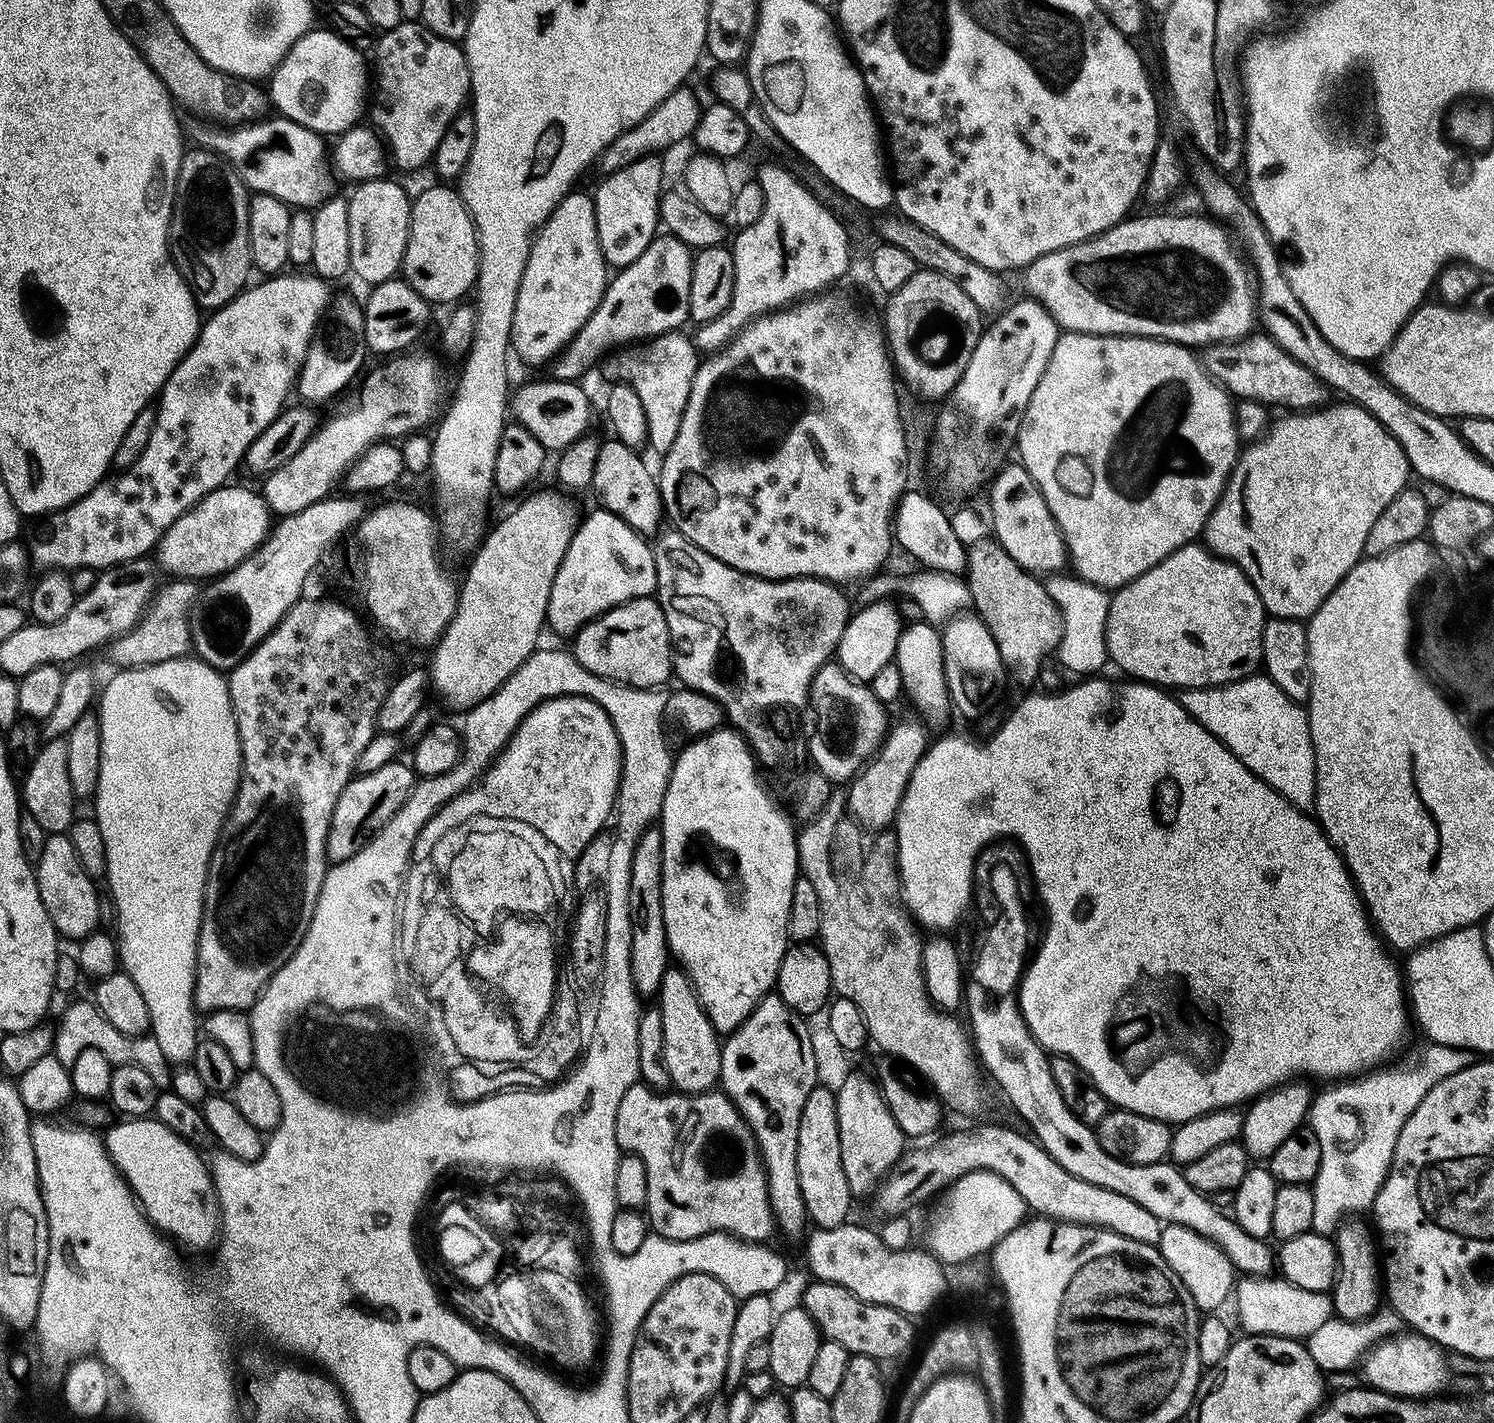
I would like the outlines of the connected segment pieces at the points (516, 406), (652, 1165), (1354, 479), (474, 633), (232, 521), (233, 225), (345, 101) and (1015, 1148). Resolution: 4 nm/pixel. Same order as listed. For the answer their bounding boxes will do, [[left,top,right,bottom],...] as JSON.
[[510,378,592,454],[614,1082,774,1241],[1202,402,1410,621],[430,491,578,714],[154,482,273,582],[168,146,254,310],[270,30,370,134],[872,1124,1162,1245]]

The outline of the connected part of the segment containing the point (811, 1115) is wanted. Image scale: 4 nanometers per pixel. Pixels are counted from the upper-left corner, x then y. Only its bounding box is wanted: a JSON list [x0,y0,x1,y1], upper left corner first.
[798,1086,854,1228]

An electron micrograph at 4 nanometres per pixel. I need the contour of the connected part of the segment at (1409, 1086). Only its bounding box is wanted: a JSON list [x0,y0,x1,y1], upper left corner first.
[1307,1043,1478,1237]

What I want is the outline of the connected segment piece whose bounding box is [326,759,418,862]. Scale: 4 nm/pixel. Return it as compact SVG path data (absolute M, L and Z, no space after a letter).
M394 759L386 766L378 766L378 770L353 775L342 790L342 794L338 794L338 802L330 818L330 830L326 834L329 861L345 860L358 854L358 850L362 850L362 846L366 846L404 805L418 777L411 763L400 763L399 759Z

